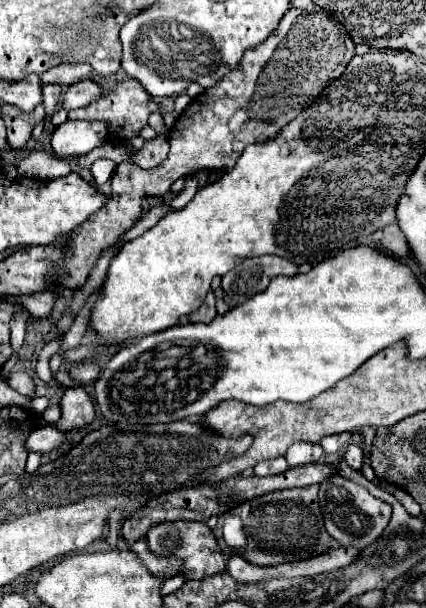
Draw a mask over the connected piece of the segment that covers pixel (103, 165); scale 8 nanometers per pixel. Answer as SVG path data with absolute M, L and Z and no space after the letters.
M107 158L97 160L97 162L93 162L93 166L91 166L91 174L93 174L93 178L95 178L95 182L97 182L99 186L105 184L107 180L111 180L113 172L115 172L115 162L113 162L113 160L107 160Z

